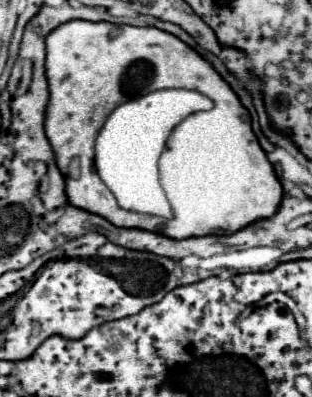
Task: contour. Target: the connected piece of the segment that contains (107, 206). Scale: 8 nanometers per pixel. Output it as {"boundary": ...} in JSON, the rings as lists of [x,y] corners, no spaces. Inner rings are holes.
{"boundary":[[[75,19],[51,31],[45,39],[45,45],[47,45],[45,73],[49,81],[49,93],[51,93],[49,105],[47,105],[47,117],[45,117],[45,133],[55,151],[59,169],[65,171],[67,197],[71,205],[85,209],[89,213],[101,215],[103,219],[111,221],[117,227],[157,231],[159,235],[165,235],[171,239],[235,233],[255,221],[269,219],[279,211],[279,205],[283,199],[283,187],[279,183],[279,177],[273,165],[267,159],[267,153],[261,149],[251,129],[249,111],[241,105],[231,85],[215,71],[215,67],[209,61],[205,61],[187,43],[183,43],[175,35],[165,33],[157,27],[131,27],[131,25],[119,27],[119,25],[105,23],[105,21],[91,23],[91,21]],[[171,87],[199,91],[207,95],[215,103],[215,107],[211,111],[193,113],[191,117],[187,117],[187,121],[181,121],[173,129],[161,153],[158,163],[160,183],[174,214],[173,219],[169,221],[161,217],[151,217],[151,215],[141,215],[141,213],[119,209],[113,193],[103,185],[103,181],[99,179],[93,167],[93,147],[95,147],[95,137],[99,135],[99,129],[103,127],[103,121],[109,117],[109,113],[115,107],[119,107],[123,101],[141,97],[143,93],[149,93],[155,89],[171,89]],[[71,163],[79,165],[79,179],[73,179],[67,175]]]}

